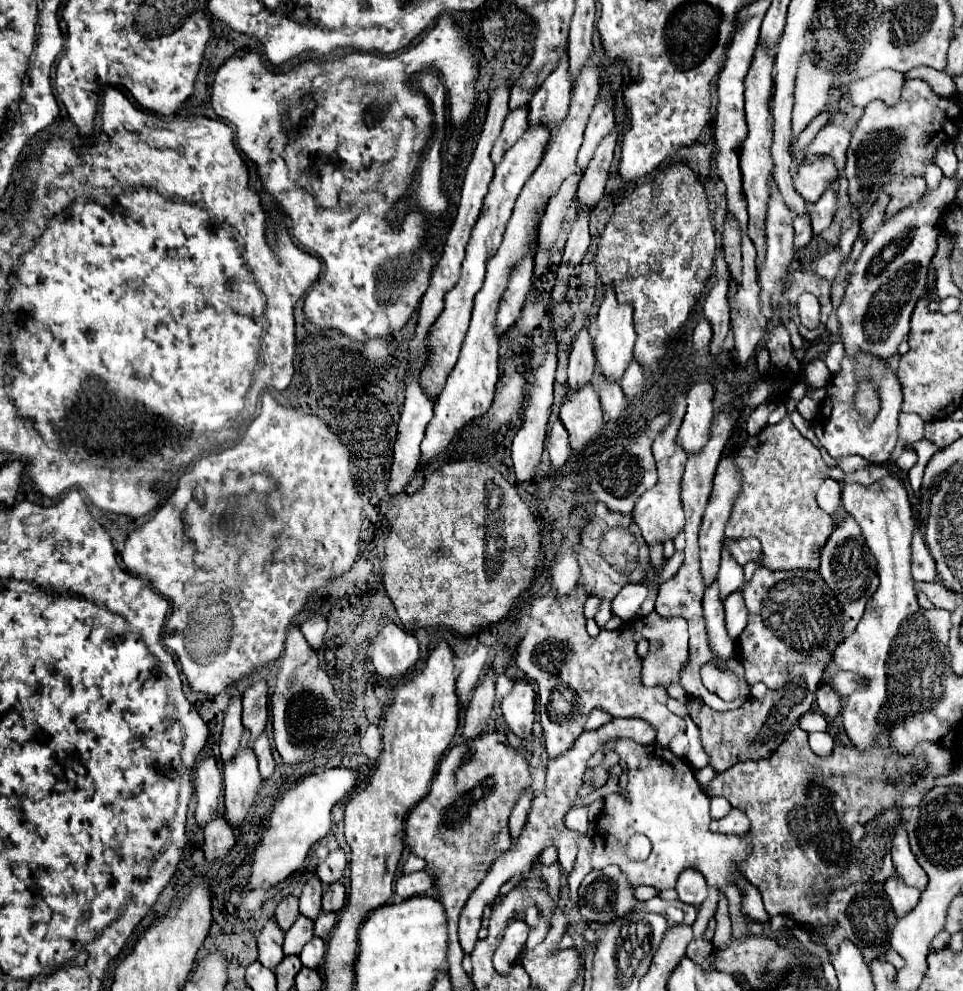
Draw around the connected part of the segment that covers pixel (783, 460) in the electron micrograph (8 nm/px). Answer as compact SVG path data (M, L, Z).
M789 413L777 425L767 425L759 435L749 437L745 447L737 455L737 465L743 471L743 489L733 505L731 519L725 527L725 537L743 539L757 537L763 545L763 565L781 571L781 569L817 569L819 551L831 535L833 517L823 513L815 501L815 493L823 479L829 477L829 465L821 459L817 447L805 439L789 419Z

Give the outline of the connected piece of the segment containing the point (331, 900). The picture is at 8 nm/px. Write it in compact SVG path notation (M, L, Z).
M333 883L327 887L323 895L323 911L325 913L337 913L345 905L345 887L341 883Z

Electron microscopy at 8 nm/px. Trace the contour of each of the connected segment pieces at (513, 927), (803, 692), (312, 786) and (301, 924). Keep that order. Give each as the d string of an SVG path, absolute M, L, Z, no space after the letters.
M523 919L509 921L509 925L505 927L505 933L503 933L503 939L493 955L493 965L495 965L497 973L507 975L511 971L511 967L517 963L519 955L523 953L527 935L529 935L529 927Z
M805 663L805 665L795 665L795 669L789 671L787 685L779 691L767 691L765 699L747 699L743 707L735 711L715 711L707 705L701 705L699 709L699 719L701 719L701 741L711 757L711 767L721 773L735 763L743 761L757 761L769 757L781 741L787 737L791 731L793 723L805 715L813 701L815 701L815 691L819 687L821 675L825 671L825 663Z
M349 767L325 769L323 773L315 773L301 779L293 789L283 795L263 829L261 843L255 849L249 889L257 889L263 883L277 885L303 865L311 845L331 831L331 809L357 787L359 777L361 773Z
M299 915L295 925L285 933L285 943L283 943L283 953L285 955L299 955L303 945L311 941L313 937L313 921Z

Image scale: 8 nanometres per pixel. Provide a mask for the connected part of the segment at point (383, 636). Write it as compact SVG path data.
M389 623L371 645L371 659L377 673L385 679L403 675L419 659L419 643L405 629Z

